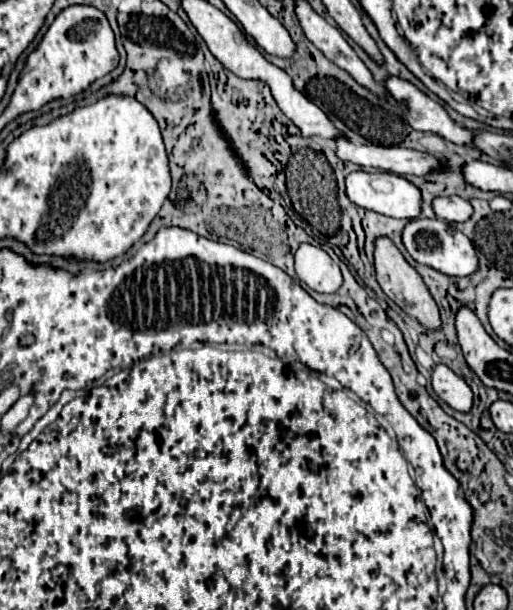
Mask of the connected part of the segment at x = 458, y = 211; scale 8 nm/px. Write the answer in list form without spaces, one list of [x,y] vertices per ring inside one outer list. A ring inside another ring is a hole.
[[[437,197],[433,201],[433,209],[437,213],[439,219],[443,221],[449,221],[449,223],[461,223],[461,221],[467,221],[471,215],[473,215],[473,209],[471,209],[471,203],[463,197]]]

